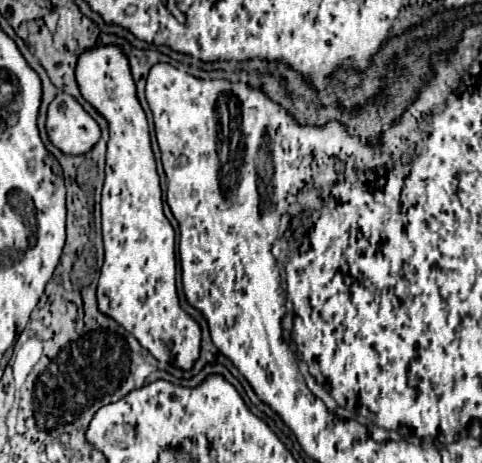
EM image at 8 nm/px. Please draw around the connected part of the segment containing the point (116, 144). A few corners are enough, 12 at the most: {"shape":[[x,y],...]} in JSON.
{"shape":[[118,44],[76,62],[108,120],[98,310],[192,370],[174,230]]}

